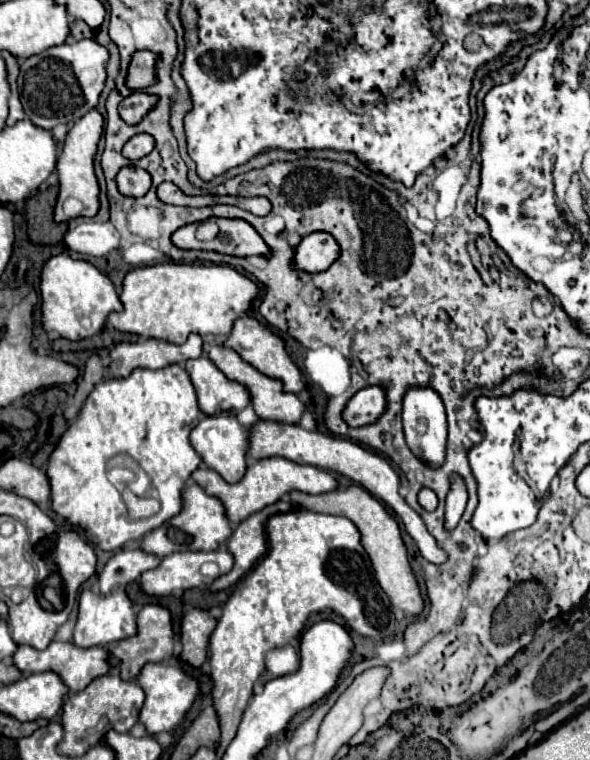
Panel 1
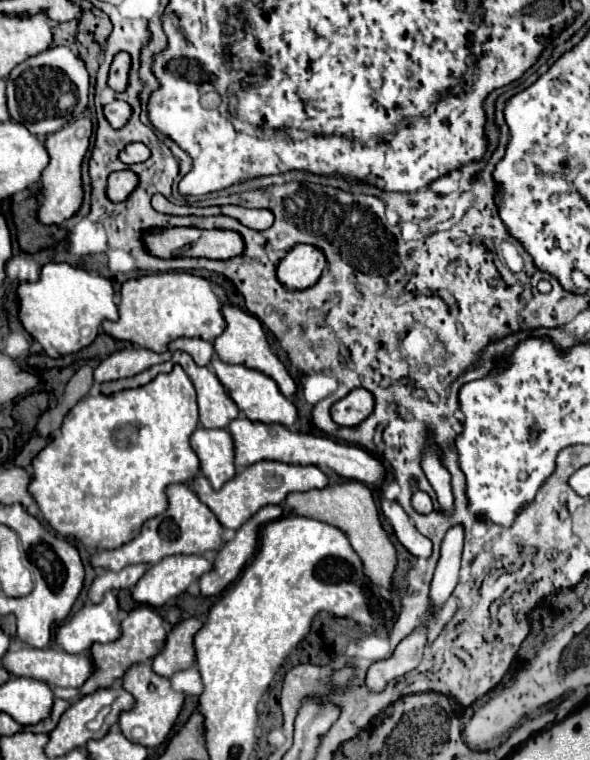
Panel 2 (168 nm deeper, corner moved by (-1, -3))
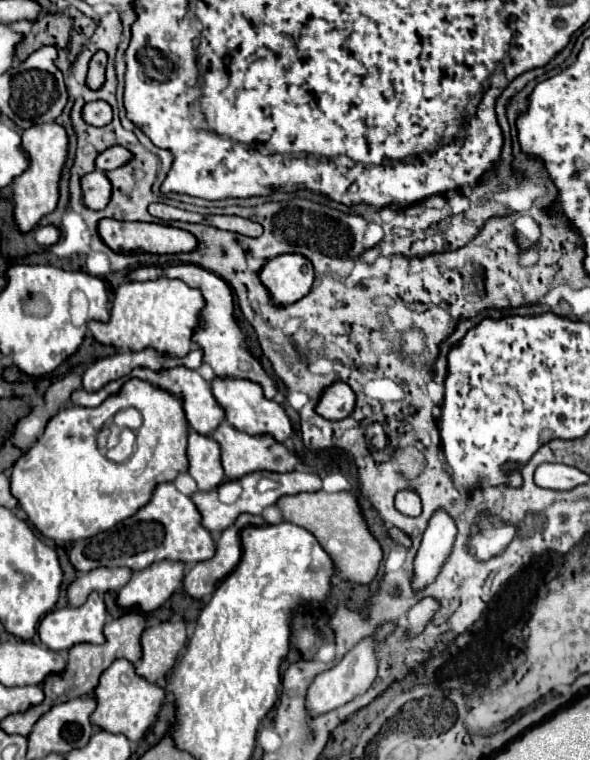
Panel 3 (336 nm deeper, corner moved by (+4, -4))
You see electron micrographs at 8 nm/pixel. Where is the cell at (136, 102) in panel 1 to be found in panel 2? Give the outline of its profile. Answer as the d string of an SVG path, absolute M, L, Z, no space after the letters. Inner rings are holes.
M114 100L112 104L104 106L104 116L112 128L122 128L128 122L130 114L132 114L130 106L122 100Z

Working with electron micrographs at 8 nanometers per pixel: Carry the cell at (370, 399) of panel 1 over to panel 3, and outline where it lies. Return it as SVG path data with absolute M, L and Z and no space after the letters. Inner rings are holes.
M333 383L327 387L319 399L317 413L329 421L341 421L353 413L355 407L355 393L347 383Z

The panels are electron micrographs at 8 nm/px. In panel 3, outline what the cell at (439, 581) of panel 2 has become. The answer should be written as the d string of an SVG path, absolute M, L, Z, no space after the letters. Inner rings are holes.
M423 597L409 609L407 619L405 619L405 631L407 631L409 639L413 639L413 637L421 635L421 631L425 631L425 627L433 619L433 615L437 613L437 607L439 607L437 599Z

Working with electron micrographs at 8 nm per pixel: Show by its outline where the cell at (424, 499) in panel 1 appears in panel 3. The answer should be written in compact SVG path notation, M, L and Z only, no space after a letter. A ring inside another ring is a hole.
M403 489L397 493L395 497L395 507L403 513L403 515L411 515L411 517L417 517L421 515L421 499L415 491L411 489Z

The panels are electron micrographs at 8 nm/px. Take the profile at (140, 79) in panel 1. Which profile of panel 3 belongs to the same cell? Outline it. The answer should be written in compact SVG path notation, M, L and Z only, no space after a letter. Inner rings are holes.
M97 51L89 63L89 73L87 73L87 87L89 89L101 89L103 87L105 67L107 67L107 53Z

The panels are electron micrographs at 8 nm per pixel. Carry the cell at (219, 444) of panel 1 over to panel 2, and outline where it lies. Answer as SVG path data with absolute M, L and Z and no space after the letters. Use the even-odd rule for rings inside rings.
M194 430L190 438L192 450L200 458L200 470L210 480L214 490L234 478L234 442L228 430Z

